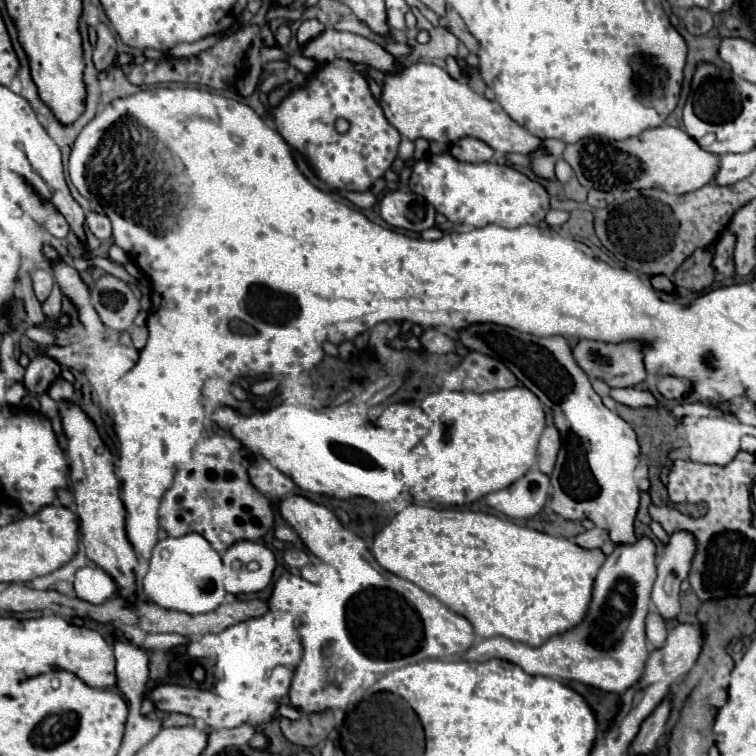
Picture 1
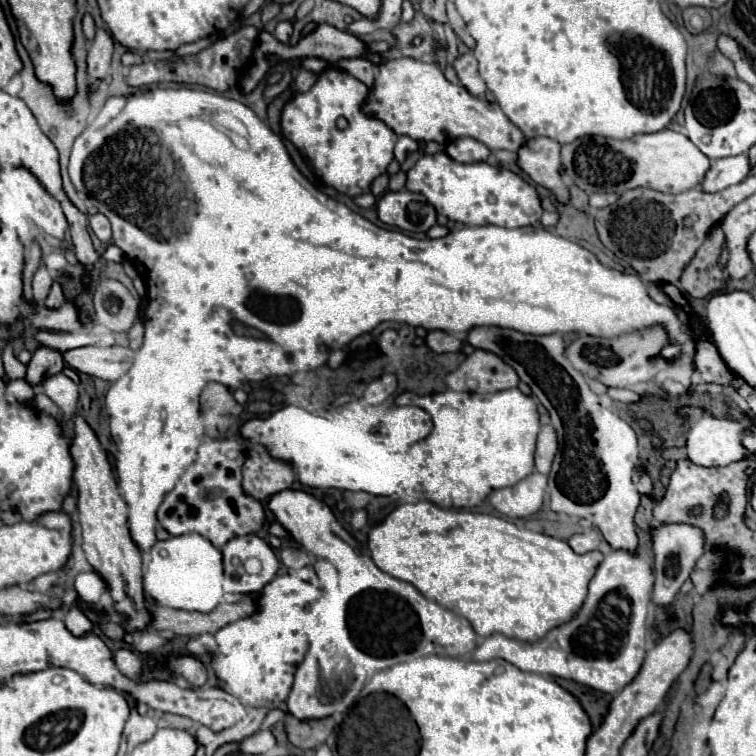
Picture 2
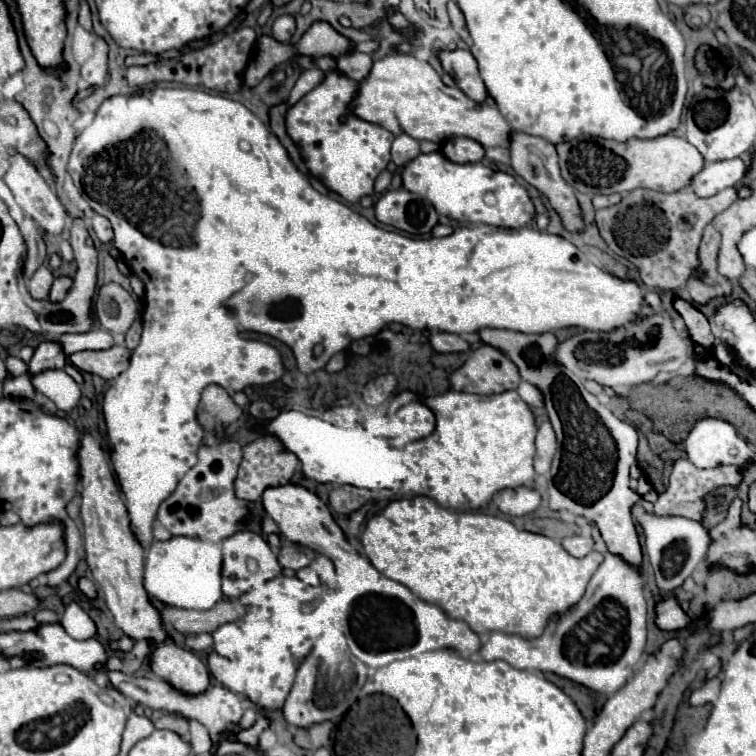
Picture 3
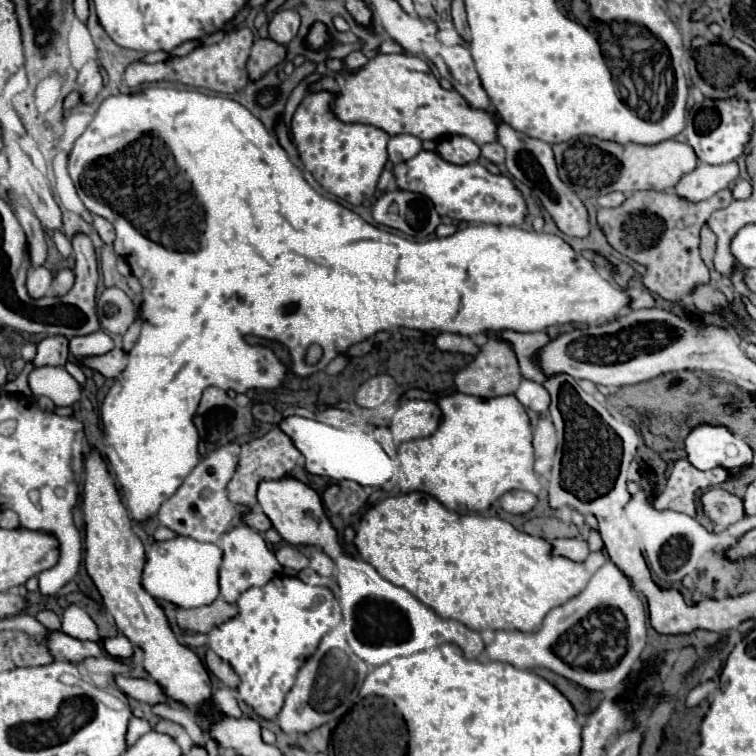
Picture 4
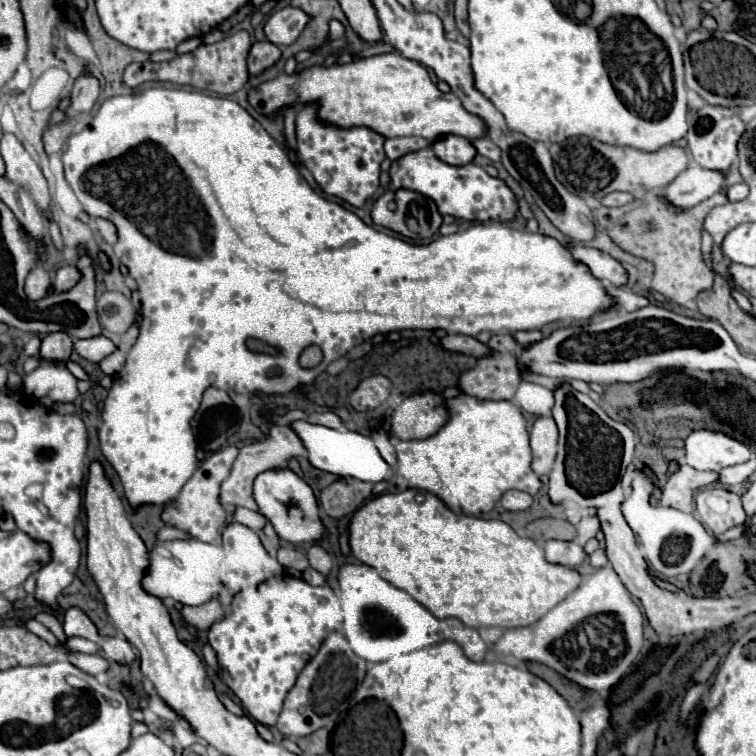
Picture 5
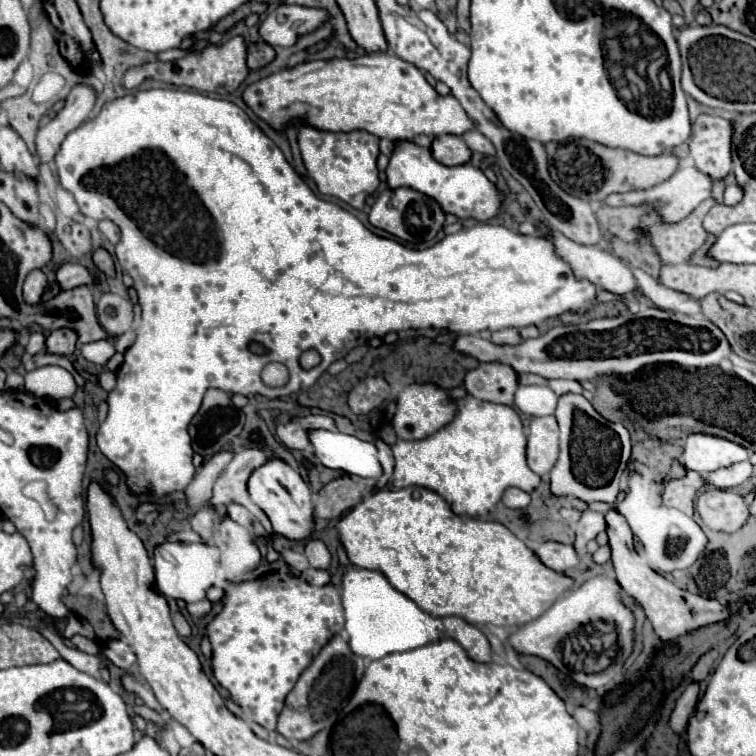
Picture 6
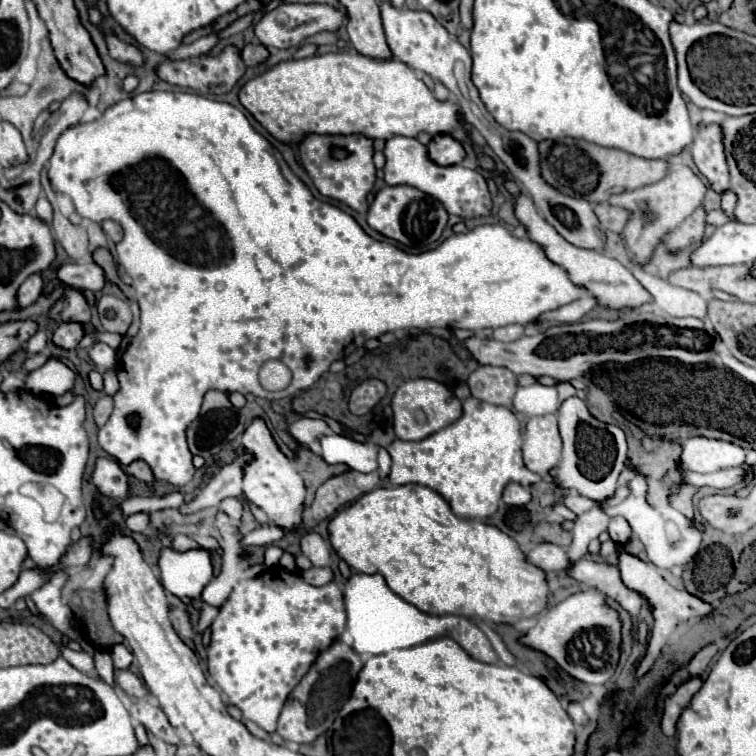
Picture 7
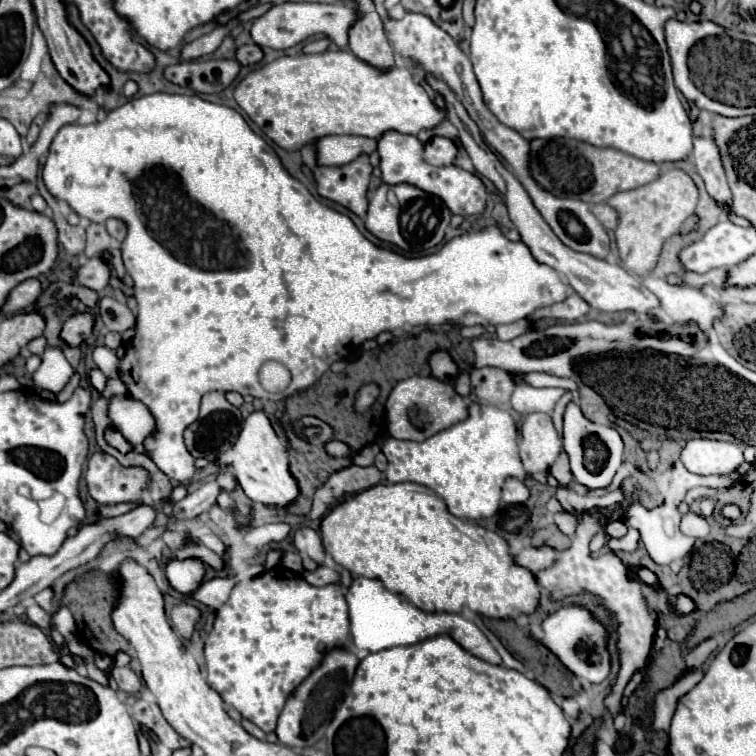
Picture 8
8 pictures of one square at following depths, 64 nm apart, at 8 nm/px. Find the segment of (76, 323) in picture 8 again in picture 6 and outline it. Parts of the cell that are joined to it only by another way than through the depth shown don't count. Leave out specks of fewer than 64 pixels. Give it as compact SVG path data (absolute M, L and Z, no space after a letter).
M70 328L54 330L46 336L46 352L50 354L60 354L60 356L70 356L76 348L76 332Z

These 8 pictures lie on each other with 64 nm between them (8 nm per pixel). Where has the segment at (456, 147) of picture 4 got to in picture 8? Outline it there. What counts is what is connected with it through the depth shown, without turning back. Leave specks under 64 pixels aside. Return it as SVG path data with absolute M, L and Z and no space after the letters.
M434 136L430 138L430 142L424 144L424 156L430 164L434 166L444 166L444 164L454 164L458 150L456 144L448 138L442 136Z

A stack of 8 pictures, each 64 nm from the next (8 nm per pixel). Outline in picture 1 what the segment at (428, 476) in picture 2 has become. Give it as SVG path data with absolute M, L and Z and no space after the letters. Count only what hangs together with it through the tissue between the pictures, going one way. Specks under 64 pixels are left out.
M524 386L496 390L496 392L450 392L440 390L426 396L418 404L432 420L430 434L408 454L406 486L416 502L434 508L464 508L478 498L508 488L536 464L536 446L546 428L546 414L540 400Z

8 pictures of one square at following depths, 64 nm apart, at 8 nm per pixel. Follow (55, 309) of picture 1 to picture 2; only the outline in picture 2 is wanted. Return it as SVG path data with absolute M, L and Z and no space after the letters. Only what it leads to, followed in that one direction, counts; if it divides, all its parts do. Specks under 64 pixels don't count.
M58 282L52 284L52 290L48 294L48 298L44 300L46 308L60 308L64 304L64 294L62 294L62 286Z

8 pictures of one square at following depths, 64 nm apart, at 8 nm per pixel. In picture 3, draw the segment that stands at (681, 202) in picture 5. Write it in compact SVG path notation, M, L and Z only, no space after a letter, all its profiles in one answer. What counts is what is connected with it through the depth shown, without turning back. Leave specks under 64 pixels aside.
M740 158L706 162L704 170L694 176L690 190L702 198L714 196L724 188L738 186L740 182L744 182L744 176L746 176L746 164Z

